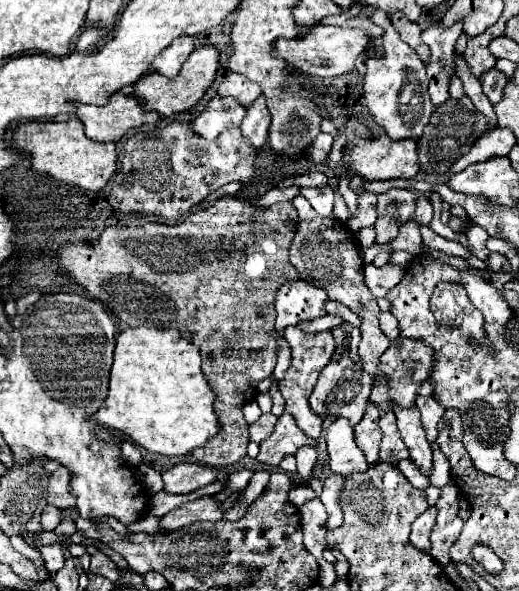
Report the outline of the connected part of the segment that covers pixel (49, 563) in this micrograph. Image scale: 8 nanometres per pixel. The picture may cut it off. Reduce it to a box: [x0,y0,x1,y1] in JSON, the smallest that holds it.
[41,543,63,573]

